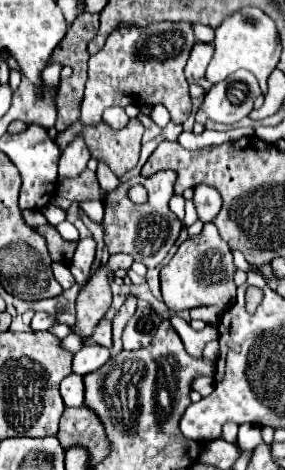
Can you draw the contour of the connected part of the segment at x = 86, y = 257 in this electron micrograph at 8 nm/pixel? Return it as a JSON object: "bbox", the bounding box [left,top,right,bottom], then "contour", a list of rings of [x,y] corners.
{"bbox":[70,237,96,285],"contour":[[[92,237],[78,241],[76,253],[70,263],[70,271],[76,279],[76,283],[80,283],[80,285],[84,285],[88,281],[88,273],[90,273],[92,261],[94,261],[94,251],[96,251],[96,241]]]}

